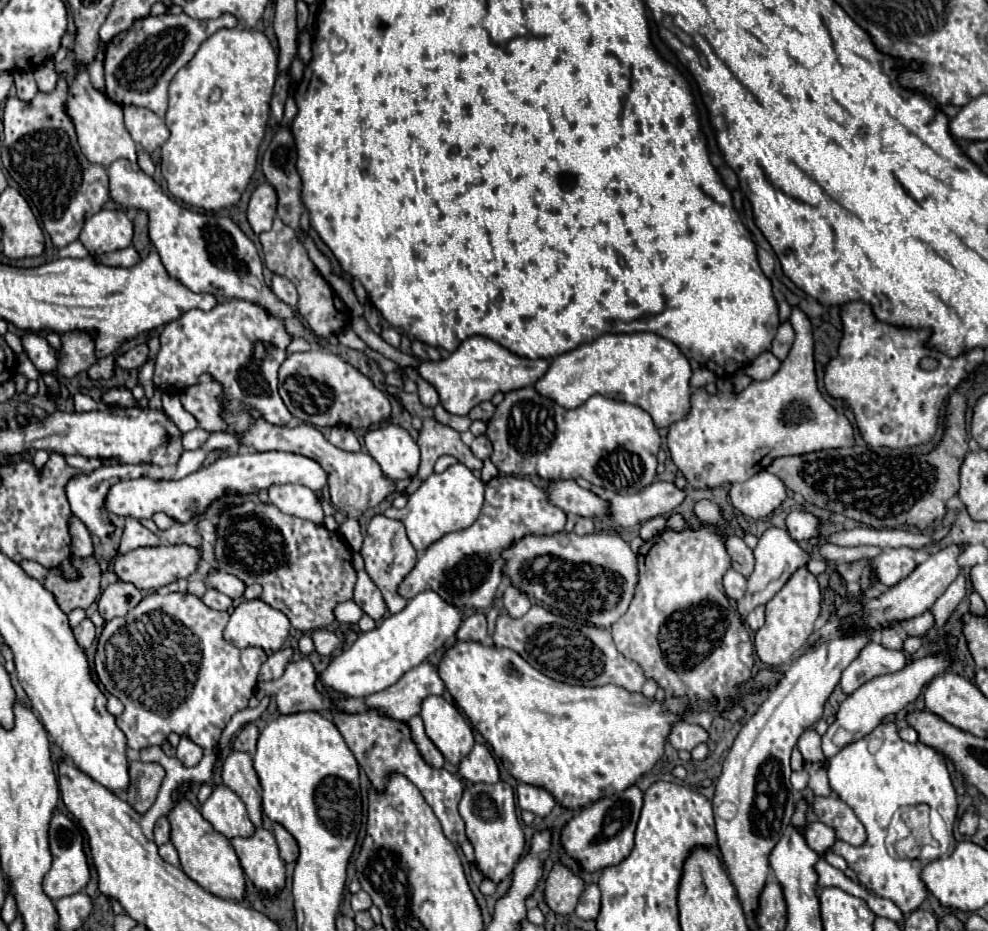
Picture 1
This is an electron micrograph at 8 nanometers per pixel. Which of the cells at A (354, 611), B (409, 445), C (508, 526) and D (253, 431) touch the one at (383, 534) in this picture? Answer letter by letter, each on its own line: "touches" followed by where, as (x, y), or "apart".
A: apart
B: apart
C: touches (402, 581)
D: touches (362, 543)

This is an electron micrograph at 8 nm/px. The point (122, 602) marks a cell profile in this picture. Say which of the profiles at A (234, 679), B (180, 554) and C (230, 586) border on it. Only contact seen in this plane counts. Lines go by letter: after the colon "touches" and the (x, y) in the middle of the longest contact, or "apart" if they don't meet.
A: touches (127, 611)
B: touches (133, 584)
C: apart

